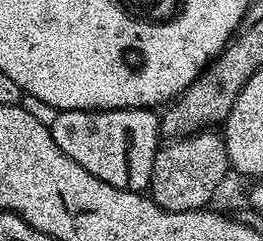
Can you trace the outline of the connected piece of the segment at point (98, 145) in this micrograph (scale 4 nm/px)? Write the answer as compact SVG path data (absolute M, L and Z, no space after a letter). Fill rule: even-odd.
M115 108L105 112L87 112L86 110L57 111L50 120L52 137L58 142L58 150L66 158L74 158L82 170L90 170L94 178L110 182L115 188L128 188L132 192L143 193L151 185L154 158L162 144L160 135L160 116L150 108Z

